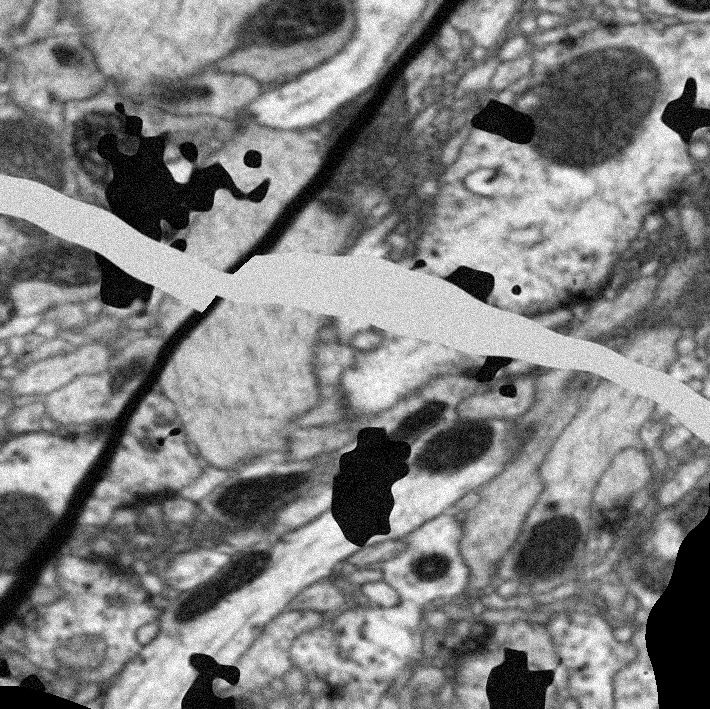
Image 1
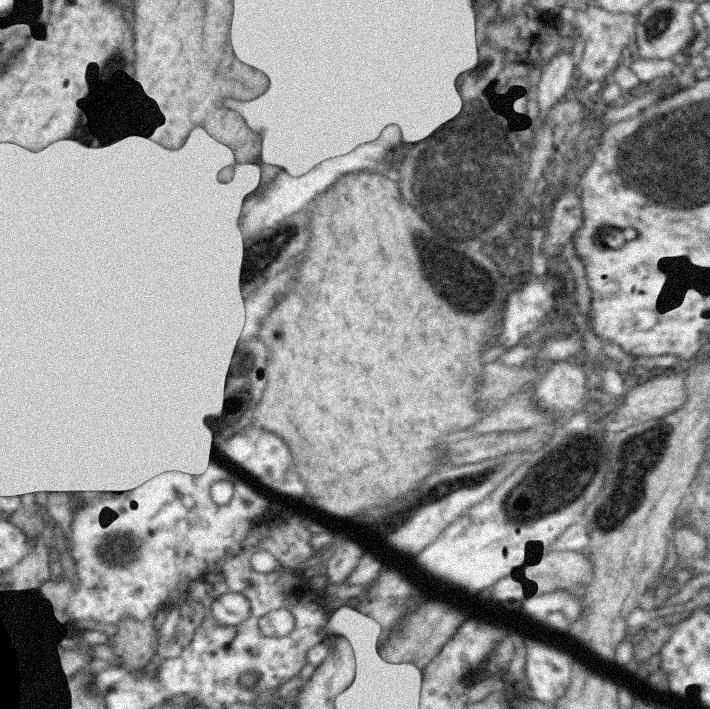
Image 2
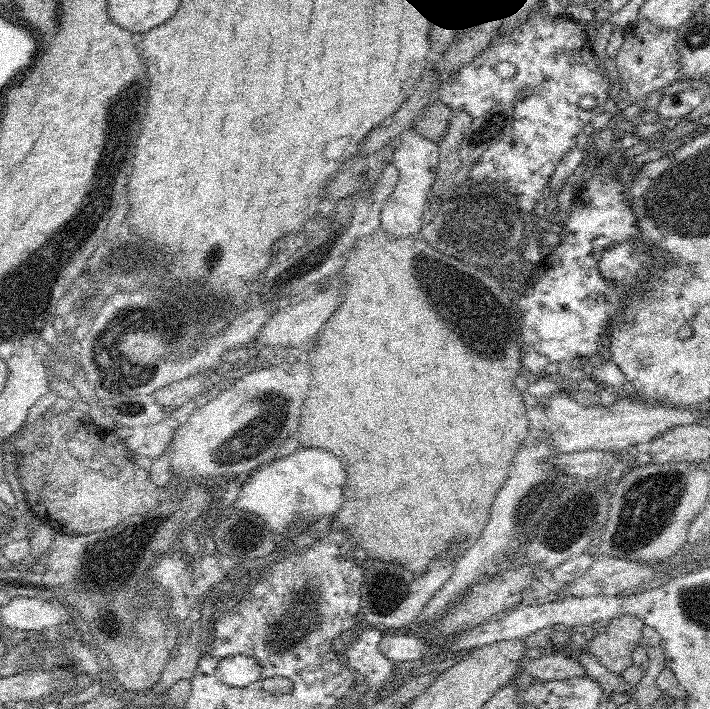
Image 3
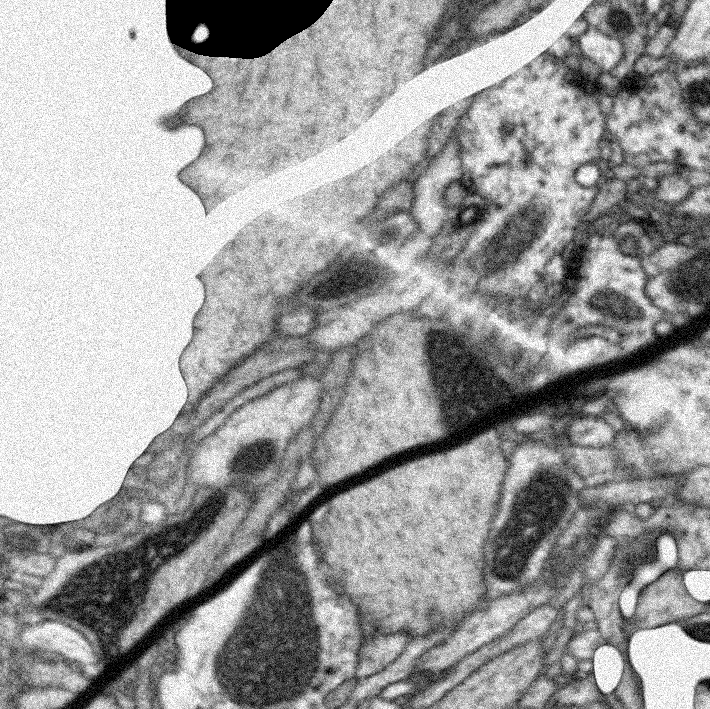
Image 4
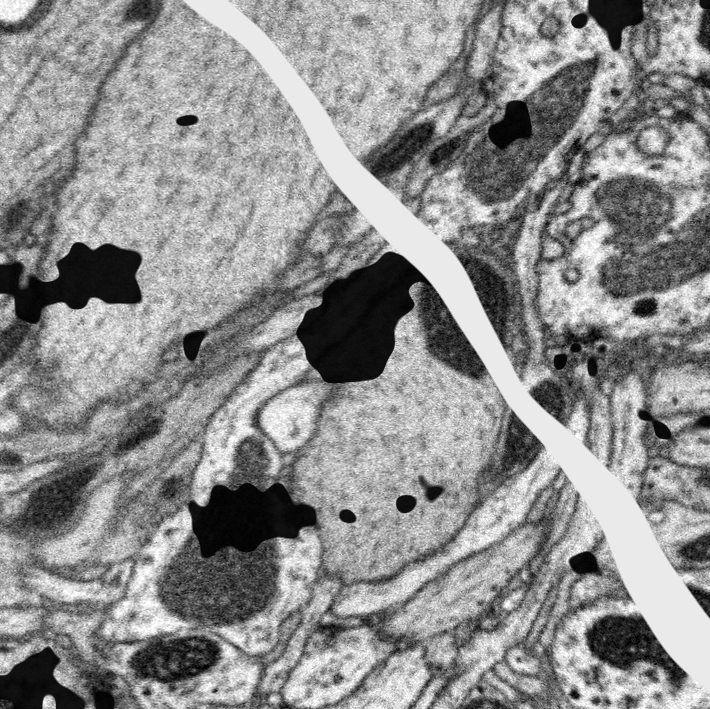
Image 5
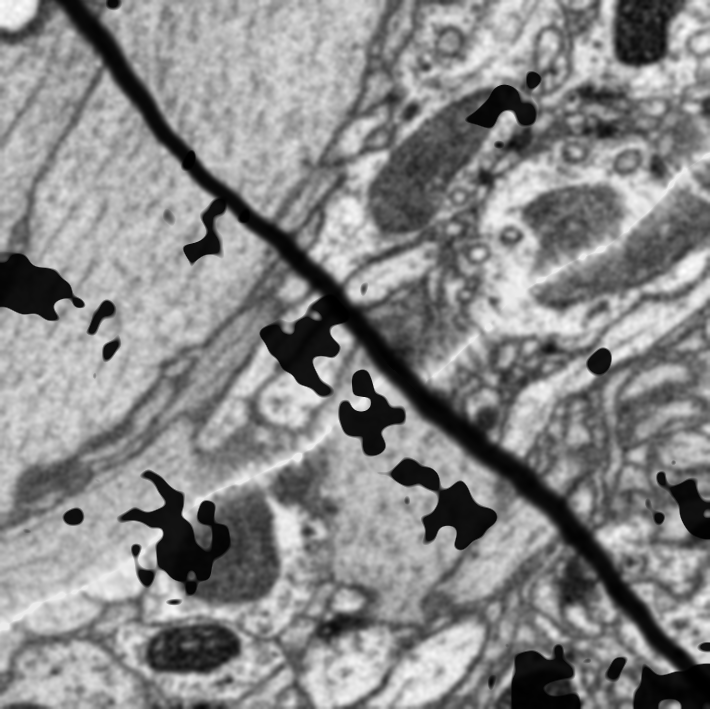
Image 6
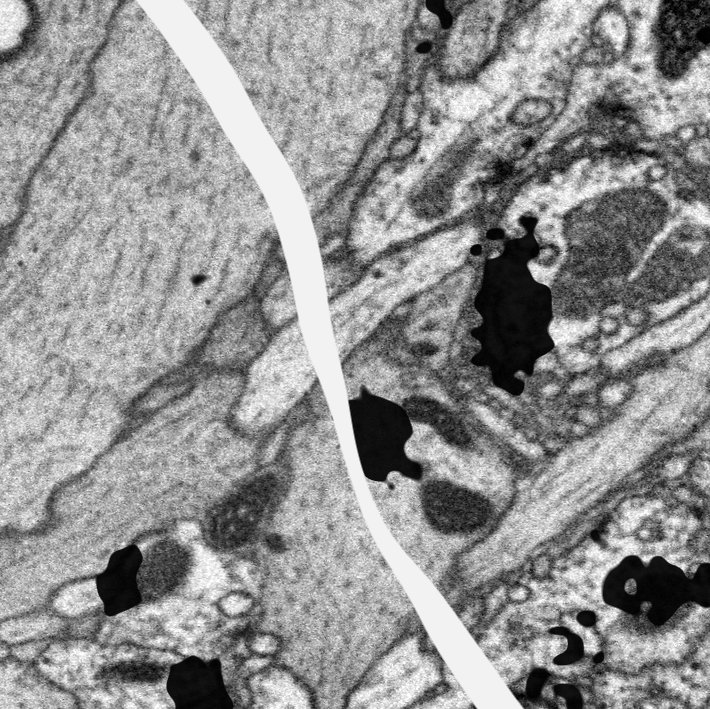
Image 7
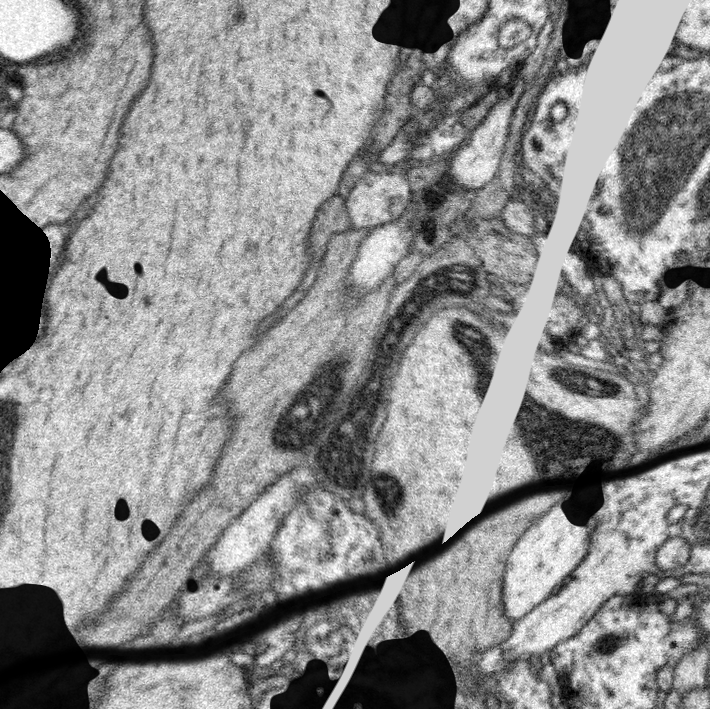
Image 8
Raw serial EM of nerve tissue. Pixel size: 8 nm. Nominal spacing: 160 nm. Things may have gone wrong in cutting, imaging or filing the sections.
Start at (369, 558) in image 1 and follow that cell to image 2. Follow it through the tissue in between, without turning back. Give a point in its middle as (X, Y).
(550, 572)

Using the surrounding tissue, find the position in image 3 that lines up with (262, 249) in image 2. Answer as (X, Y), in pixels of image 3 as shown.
(276, 293)

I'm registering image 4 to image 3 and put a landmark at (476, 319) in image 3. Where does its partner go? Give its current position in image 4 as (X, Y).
(474, 402)

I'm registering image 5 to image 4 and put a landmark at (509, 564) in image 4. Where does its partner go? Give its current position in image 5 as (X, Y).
(474, 502)

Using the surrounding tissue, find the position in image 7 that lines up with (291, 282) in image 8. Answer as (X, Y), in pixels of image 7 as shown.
(208, 352)

